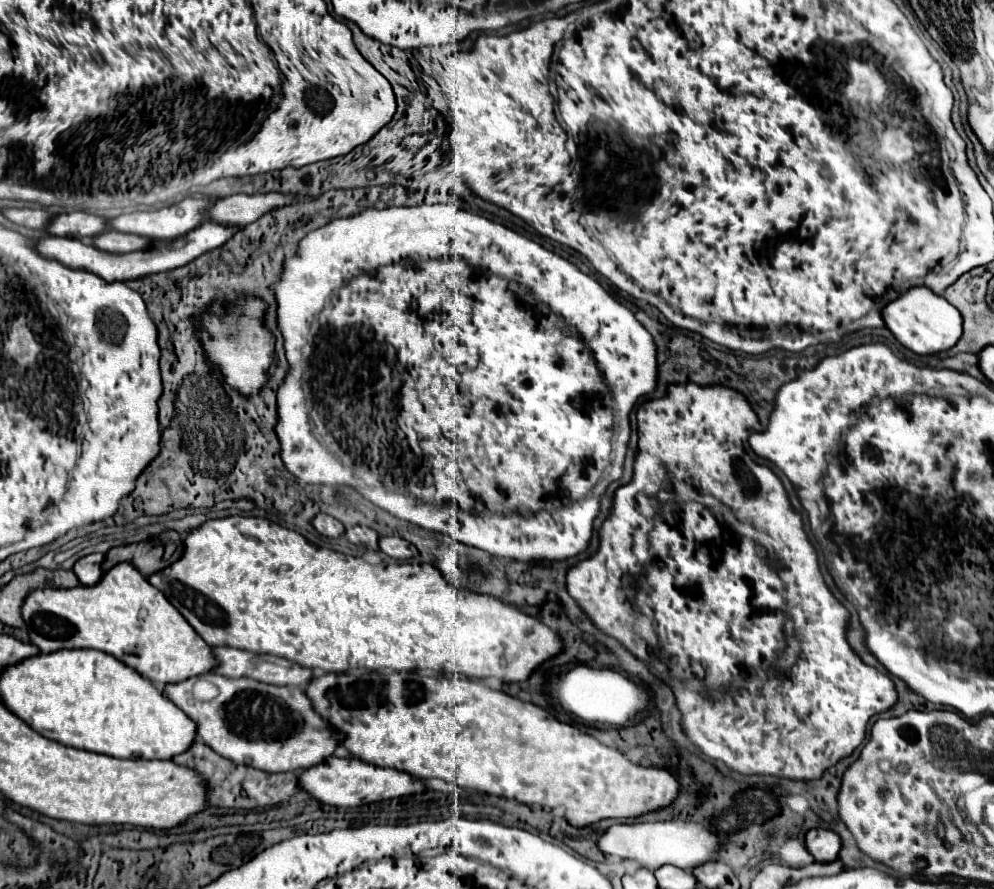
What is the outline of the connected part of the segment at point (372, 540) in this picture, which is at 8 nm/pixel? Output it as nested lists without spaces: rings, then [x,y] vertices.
[[[354,526],[350,530],[346,530],[346,538],[356,544],[356,546],[364,546],[364,548],[370,548],[370,550],[378,550],[378,532],[370,530],[368,526]]]

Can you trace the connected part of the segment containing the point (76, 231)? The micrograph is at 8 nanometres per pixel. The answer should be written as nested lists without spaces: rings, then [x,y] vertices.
[[[70,212],[58,214],[44,228],[50,236],[66,236],[66,238],[86,238],[96,236],[106,230],[106,220],[88,212]]]

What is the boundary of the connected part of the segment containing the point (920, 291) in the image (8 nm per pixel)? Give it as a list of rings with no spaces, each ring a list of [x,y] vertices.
[[[910,288],[906,294],[896,298],[894,302],[886,304],[882,310],[882,320],[886,328],[894,334],[894,338],[908,350],[928,356],[950,350],[962,336],[962,316],[960,312],[944,300],[944,296],[934,294],[930,288]]]

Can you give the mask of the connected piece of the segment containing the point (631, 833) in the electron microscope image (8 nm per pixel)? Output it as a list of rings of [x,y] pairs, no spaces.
[[[670,820],[670,822],[644,822],[644,824],[618,824],[610,826],[602,838],[598,840],[598,848],[606,854],[620,856],[626,860],[634,860],[640,866],[650,870],[660,868],[662,864],[674,864],[678,868],[694,868],[702,862],[716,858],[716,850],[720,848],[722,838],[712,834],[700,824]]]

